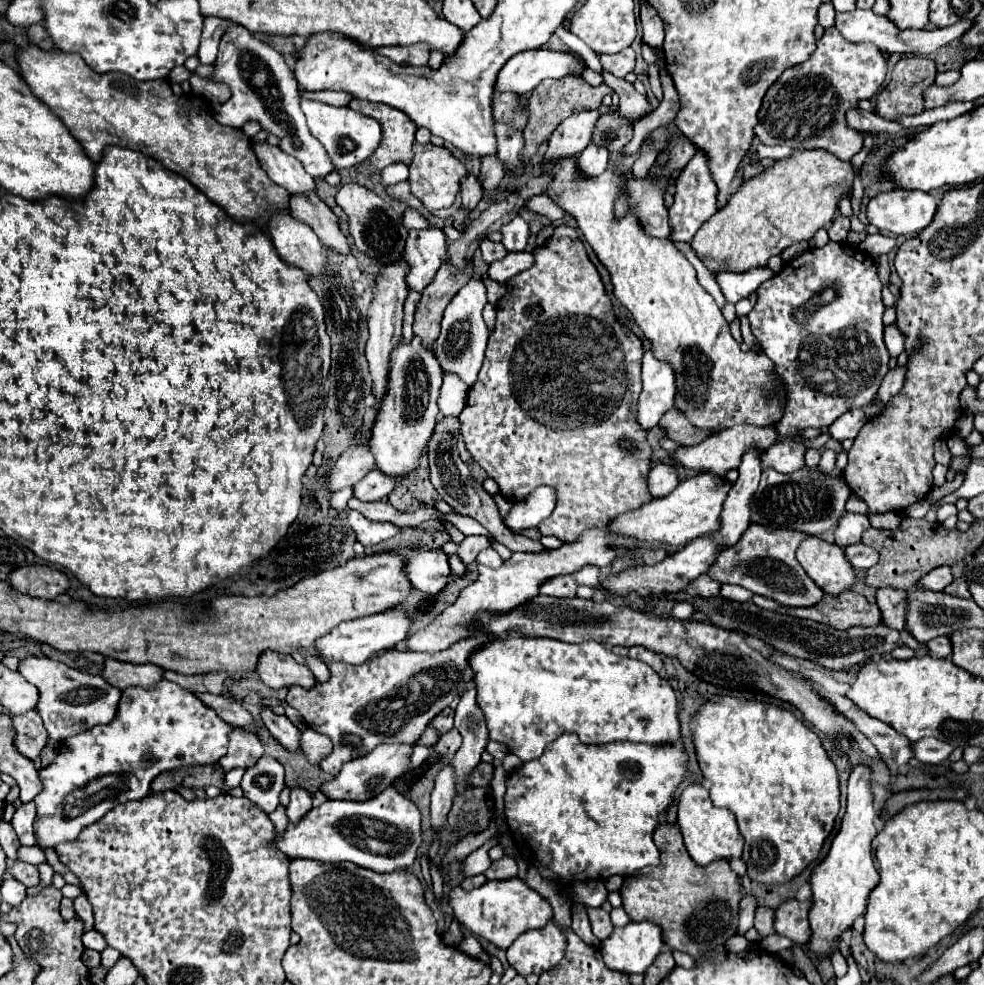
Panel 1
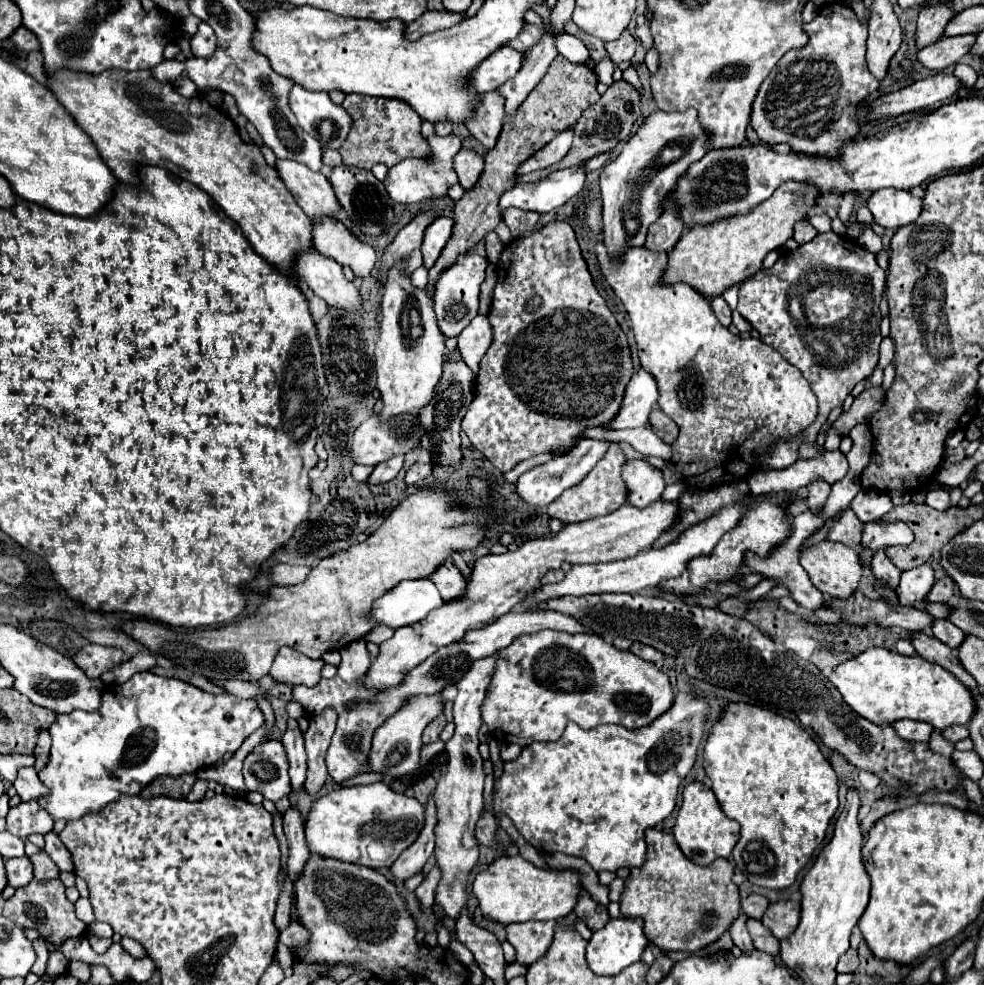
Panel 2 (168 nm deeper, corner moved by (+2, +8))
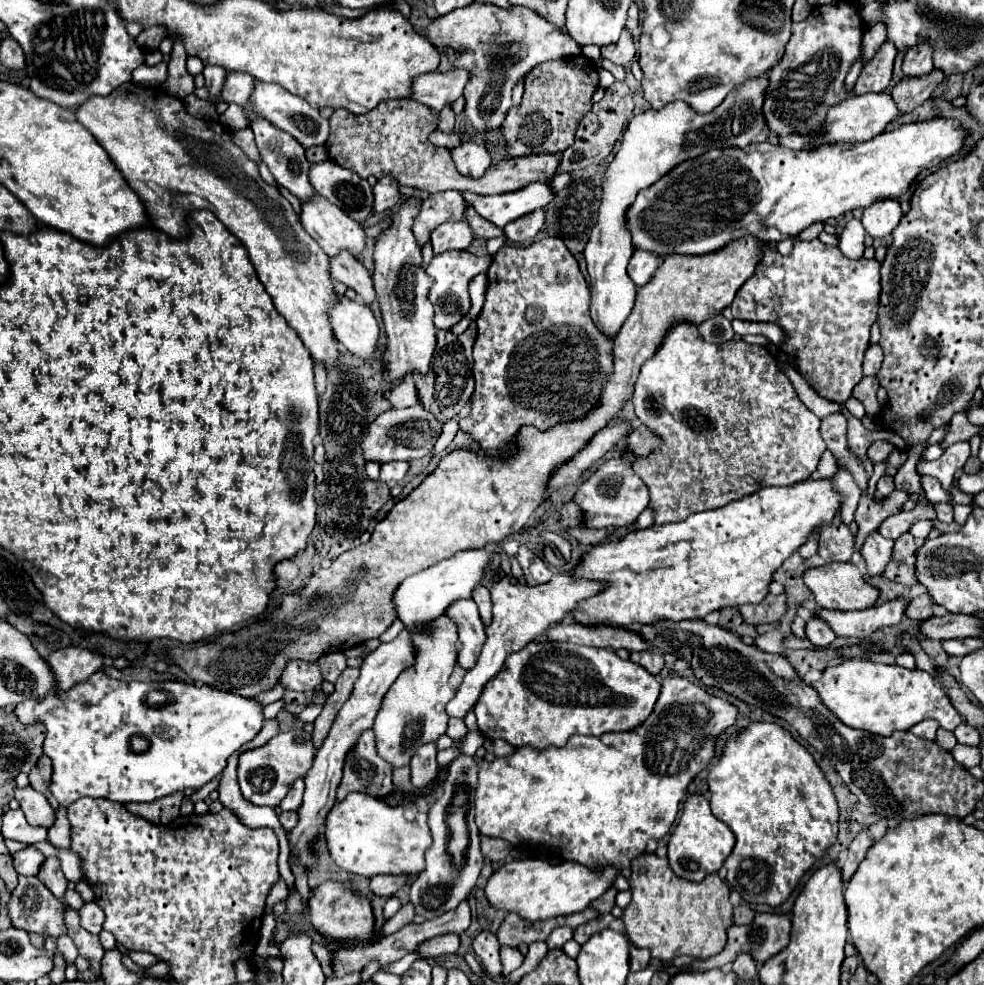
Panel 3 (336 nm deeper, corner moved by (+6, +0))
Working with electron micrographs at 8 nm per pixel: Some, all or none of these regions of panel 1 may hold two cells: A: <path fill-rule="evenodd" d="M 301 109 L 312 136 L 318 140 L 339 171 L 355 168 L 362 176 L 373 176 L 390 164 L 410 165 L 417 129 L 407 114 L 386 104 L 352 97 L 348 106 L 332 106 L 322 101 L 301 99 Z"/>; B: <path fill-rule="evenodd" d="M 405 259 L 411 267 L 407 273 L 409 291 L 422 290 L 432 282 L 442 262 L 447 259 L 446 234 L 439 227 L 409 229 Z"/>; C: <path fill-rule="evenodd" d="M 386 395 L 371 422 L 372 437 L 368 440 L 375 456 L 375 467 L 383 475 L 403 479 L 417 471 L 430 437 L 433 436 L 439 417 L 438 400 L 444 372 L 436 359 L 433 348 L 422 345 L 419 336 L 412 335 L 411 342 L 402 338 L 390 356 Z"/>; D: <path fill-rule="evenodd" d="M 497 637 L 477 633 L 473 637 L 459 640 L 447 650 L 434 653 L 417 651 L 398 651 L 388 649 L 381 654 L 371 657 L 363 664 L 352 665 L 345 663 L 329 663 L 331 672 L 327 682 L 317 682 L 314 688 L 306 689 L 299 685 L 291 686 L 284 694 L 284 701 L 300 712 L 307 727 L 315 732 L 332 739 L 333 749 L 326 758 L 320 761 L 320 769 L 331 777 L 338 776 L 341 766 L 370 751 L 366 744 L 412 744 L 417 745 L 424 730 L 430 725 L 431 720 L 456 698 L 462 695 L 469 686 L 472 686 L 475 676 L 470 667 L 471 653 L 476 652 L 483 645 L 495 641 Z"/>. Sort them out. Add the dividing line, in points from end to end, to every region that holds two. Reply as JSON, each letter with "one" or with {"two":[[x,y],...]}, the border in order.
{"A":{"two":[[347,106],[372,117],[381,129],[379,144],[375,150],[353,167]]},"B":"one","C":"one","D":"one"}

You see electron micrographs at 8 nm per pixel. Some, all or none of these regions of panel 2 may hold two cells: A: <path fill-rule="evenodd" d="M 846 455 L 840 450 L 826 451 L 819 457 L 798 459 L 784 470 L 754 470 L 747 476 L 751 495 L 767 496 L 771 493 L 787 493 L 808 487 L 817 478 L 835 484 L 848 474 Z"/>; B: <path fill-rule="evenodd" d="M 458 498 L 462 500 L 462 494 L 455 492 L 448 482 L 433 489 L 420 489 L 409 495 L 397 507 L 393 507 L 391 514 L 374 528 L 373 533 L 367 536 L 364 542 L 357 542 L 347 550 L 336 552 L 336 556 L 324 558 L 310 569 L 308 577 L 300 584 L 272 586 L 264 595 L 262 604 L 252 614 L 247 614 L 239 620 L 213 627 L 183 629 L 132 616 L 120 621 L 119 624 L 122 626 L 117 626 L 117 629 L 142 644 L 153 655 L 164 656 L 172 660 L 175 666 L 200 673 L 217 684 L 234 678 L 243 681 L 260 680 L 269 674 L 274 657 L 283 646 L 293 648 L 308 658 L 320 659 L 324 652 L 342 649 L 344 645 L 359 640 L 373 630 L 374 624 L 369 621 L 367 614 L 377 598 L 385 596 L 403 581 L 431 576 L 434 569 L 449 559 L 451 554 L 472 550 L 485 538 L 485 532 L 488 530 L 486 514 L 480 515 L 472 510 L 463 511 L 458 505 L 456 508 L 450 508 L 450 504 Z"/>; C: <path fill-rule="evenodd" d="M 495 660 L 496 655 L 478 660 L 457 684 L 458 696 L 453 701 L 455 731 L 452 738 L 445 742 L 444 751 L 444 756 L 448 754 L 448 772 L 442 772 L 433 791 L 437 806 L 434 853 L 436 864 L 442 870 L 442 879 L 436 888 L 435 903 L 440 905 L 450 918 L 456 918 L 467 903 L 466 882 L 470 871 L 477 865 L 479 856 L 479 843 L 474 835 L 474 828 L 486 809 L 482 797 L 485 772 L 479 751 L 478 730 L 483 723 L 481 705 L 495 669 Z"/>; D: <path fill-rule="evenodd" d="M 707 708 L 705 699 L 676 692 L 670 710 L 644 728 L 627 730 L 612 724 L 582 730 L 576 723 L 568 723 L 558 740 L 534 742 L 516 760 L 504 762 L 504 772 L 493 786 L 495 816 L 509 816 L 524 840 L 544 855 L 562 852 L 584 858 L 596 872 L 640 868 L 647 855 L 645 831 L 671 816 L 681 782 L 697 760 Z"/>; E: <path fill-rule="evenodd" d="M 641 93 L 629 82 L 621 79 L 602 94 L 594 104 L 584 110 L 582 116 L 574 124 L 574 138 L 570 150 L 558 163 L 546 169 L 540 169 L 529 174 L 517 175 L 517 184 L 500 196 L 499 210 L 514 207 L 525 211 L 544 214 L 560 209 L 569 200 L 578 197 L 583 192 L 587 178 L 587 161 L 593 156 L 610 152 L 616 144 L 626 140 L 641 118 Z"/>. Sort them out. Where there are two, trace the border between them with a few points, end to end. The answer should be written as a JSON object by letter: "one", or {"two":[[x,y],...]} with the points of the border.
{"A":"one","B":"one","C":"one","D":"one","E":{"two":[[586,161],[581,160],[575,165],[550,172],[538,180],[517,183]]}}

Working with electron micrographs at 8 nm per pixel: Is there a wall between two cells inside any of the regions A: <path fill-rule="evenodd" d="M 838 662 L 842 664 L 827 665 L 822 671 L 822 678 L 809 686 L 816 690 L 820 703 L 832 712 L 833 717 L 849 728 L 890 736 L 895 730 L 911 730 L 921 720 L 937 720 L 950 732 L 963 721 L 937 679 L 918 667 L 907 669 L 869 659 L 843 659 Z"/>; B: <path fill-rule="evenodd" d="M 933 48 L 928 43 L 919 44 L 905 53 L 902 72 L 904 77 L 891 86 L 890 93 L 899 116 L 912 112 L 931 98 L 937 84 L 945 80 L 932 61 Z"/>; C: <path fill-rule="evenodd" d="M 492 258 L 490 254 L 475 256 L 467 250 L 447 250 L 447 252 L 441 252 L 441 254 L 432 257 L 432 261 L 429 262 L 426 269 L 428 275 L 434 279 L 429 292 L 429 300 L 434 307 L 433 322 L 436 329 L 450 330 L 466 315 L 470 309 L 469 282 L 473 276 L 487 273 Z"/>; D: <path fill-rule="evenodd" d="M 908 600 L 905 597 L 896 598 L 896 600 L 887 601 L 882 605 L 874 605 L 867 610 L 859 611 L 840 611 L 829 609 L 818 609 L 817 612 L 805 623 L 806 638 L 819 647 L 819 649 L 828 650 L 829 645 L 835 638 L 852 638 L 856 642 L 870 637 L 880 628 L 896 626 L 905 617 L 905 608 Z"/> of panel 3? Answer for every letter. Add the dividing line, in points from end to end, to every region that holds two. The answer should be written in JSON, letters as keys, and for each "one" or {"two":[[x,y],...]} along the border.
{"A":"one","B":{"two":[[934,69],[921,77],[904,77]]},"C":"one","D":{"two":[[814,614],[827,625],[838,637]]}}

